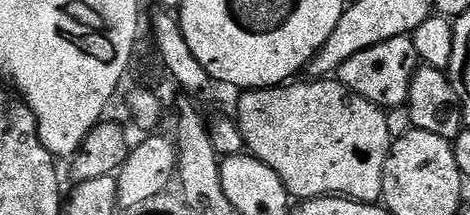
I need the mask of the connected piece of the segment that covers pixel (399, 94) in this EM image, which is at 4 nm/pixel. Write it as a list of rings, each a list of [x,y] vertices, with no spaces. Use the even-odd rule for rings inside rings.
[[[410,36],[398,37],[389,39],[385,43],[377,43],[377,47],[357,51],[357,55],[345,59],[345,63],[341,63],[339,68],[337,79],[349,91],[361,95],[369,103],[388,111],[408,104],[410,85],[420,66],[417,47],[413,47]]]

